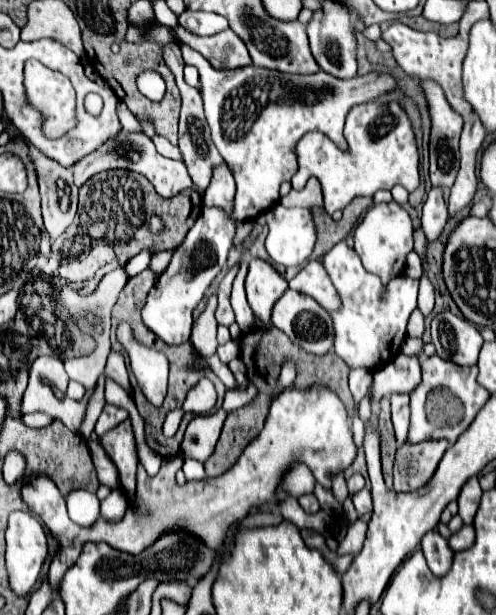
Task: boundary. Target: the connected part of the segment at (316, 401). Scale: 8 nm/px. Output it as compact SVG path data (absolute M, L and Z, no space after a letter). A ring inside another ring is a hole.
M313 385L305 391L287 389L277 399L273 399L263 431L245 447L235 467L231 467L231 471L223 473L221 477L191 481L179 487L175 476L183 465L181 456L164 458L157 477L149 477L143 465L139 465L137 491L129 499L131 503L127 505L127 513L119 523L107 523L99 519L91 527L75 525L69 519L67 509L63 507L63 495L59 493L55 483L41 473L29 475L27 483L23 483L21 487L21 499L33 513L39 515L39 519L47 525L47 529L59 543L59 551L51 559L49 575L51 585L55 589L59 587L63 571L67 571L67 567L75 563L87 541L103 541L119 551L139 555L141 551L151 547L151 543L155 543L161 535L183 531L195 535L207 547L219 549L219 545L223 545L229 525L233 521L243 519L251 507L277 507L281 499L277 495L277 485L281 481L281 475L295 461L303 461L321 485L331 487L331 475L341 469L347 469L353 463L355 455L357 449L349 429L349 417L341 399L327 387Z

